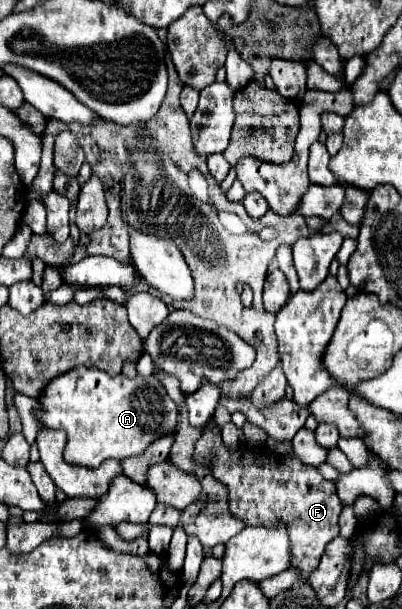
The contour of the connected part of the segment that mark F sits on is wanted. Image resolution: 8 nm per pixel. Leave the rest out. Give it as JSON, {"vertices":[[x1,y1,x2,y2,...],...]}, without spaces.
{"vertices":[[206,430,196,442,194,458,206,464,206,458,214,456,214,476,228,486,230,512,242,518,250,526,270,526,276,520,284,520,290,530,292,566,306,578,320,562,324,548,338,536,338,514,342,502,336,494,334,482,320,476,314,466,302,464,296,456,270,454,264,446,242,446,234,452,222,444,220,430]]}

